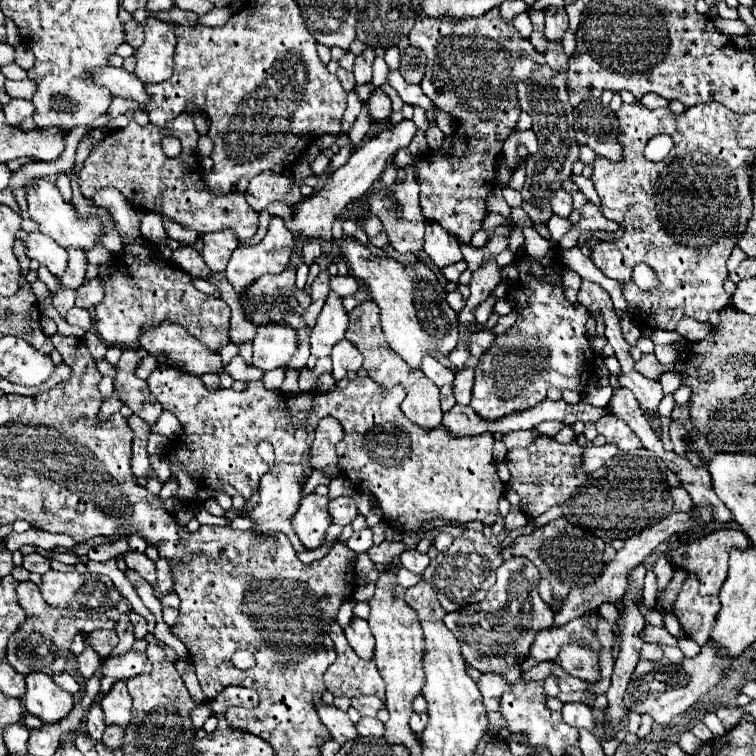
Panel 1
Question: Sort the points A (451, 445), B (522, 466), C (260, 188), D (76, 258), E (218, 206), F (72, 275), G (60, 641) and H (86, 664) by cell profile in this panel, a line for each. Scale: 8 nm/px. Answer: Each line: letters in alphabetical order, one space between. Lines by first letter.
A
B
C
D F
E
G
H

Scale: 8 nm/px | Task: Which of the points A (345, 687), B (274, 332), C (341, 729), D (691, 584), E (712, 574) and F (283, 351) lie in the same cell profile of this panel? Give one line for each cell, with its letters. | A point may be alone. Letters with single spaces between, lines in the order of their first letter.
A
B F
C
D
E

